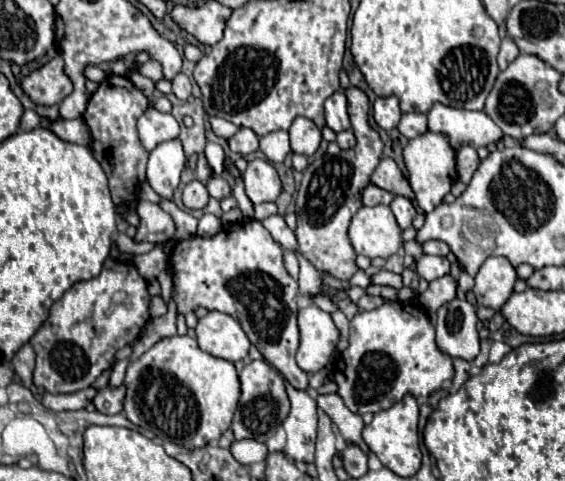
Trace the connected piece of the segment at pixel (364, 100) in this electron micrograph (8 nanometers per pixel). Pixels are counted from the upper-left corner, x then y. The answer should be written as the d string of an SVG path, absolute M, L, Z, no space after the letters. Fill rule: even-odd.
M357 88L345 90L347 102L349 102L349 116L351 126L357 138L357 144L349 150L341 150L337 156L325 154L321 158L315 158L307 170L303 172L303 180L299 184L299 196L297 196L297 228L295 236L299 242L301 254L319 270L335 278L351 278L357 272L355 266L355 250L349 242L347 228L351 224L353 214L361 208L361 192L369 184L369 178L375 170L375 166L381 160L383 152L383 140L377 130L369 124L369 98L365 92Z

